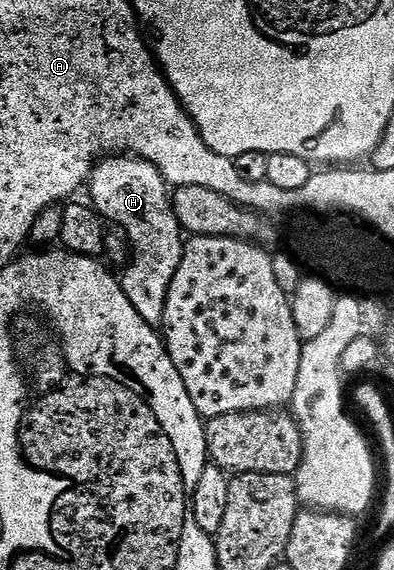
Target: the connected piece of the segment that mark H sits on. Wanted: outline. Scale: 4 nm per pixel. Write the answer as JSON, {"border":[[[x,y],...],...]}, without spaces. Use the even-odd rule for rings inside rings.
{"border":[[[106,156],[93,167],[89,175],[88,201],[106,223],[118,226],[131,257],[124,267],[125,275],[119,281],[127,300],[135,312],[154,328],[160,327],[167,304],[167,292],[171,292],[171,280],[179,272],[183,260],[186,239],[181,222],[173,211],[171,187],[159,171],[136,156]],[[133,258],[133,259],[132,259]],[[129,266],[129,267],[128,267]]]}

